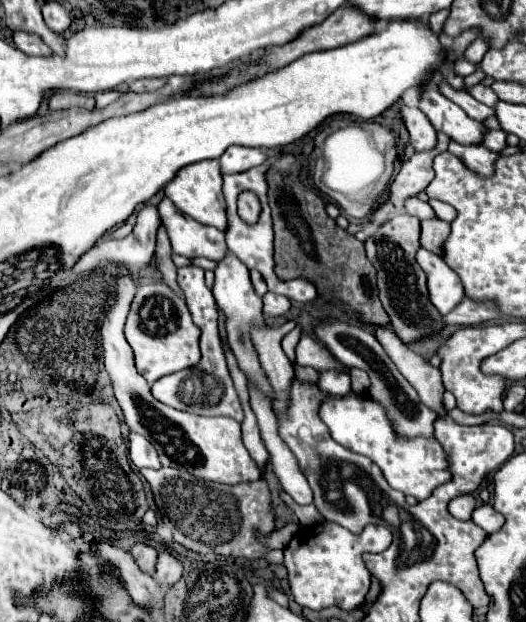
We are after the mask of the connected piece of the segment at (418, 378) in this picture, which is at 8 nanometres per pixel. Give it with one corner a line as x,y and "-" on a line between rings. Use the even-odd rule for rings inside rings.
373,327
375,339
383,345
385,353
397,365
401,375
415,387
421,401
437,411
437,415
447,415
443,407
443,383
439,367
433,367
425,357
413,353
391,329
387,327

